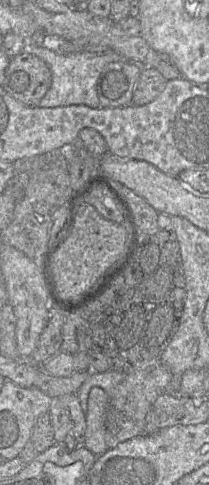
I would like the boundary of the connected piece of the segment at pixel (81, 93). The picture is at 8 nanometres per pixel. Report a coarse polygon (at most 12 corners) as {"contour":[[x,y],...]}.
{"contour":[[25,44],[51,70],[42,108],[85,105],[100,108],[96,89],[109,63],[103,53],[61,54]]}

